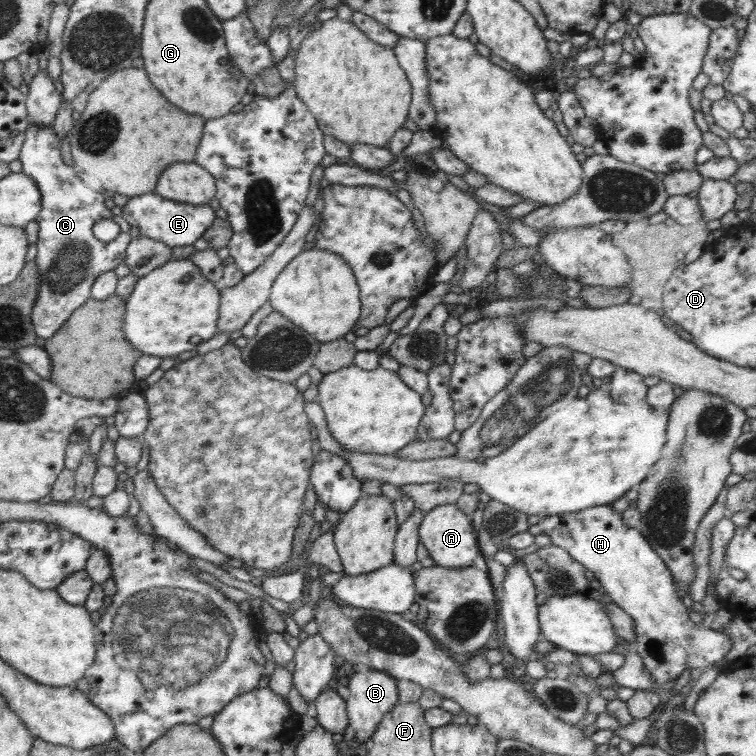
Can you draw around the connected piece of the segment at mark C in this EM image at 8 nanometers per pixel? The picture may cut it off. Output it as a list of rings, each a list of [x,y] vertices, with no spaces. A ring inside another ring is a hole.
[[[30,122],[19,154],[22,173],[38,185],[41,194],[42,208],[36,217],[39,227],[34,260],[41,284],[38,285],[31,323],[37,336],[44,339],[54,336],[54,332],[91,298],[91,288],[98,276],[125,262],[126,249],[131,241],[128,233],[131,226],[121,214],[115,216],[104,205],[106,196],[88,188],[75,175],[73,166],[63,162],[61,144],[52,123],[38,125]],[[102,218],[113,219],[120,227],[120,234],[112,242],[102,242],[94,236],[94,223]]]

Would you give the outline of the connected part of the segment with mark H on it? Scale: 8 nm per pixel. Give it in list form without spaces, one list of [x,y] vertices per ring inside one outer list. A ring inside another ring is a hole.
[[[612,503],[589,507],[579,512],[543,517],[538,524],[529,526],[529,531],[534,536],[542,533],[550,537],[552,545],[562,548],[576,563],[582,564],[586,571],[592,572],[610,600],[631,616],[633,632],[637,634],[634,650],[641,657],[655,684],[670,686],[686,671],[690,672],[692,668],[704,669],[728,655],[733,646],[728,634],[719,633],[702,624],[697,625],[690,620],[688,609],[676,594],[676,585],[670,570],[638,528],[624,525],[622,514],[614,510]]]

